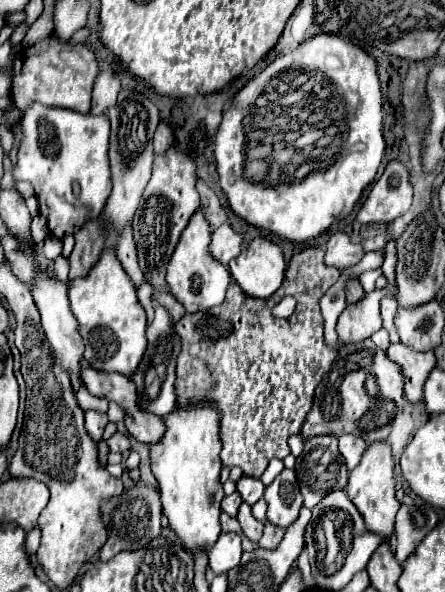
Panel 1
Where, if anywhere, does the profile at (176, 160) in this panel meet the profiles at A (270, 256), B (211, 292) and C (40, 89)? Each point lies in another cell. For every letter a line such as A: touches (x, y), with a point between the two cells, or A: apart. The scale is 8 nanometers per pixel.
A: apart
B: touches (175, 247)
C: apart

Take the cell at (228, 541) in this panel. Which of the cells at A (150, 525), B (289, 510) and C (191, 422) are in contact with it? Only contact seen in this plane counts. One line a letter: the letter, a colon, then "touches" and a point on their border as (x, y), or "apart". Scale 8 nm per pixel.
A: apart
B: apart
C: touches (214, 542)

